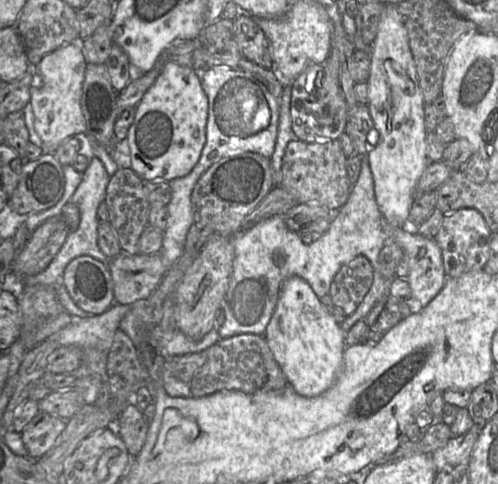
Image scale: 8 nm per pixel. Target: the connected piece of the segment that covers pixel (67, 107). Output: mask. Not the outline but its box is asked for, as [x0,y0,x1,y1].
[29,42,87,152]

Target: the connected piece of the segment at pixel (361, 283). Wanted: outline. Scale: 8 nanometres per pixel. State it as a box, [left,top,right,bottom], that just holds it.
[329,255,373,316]

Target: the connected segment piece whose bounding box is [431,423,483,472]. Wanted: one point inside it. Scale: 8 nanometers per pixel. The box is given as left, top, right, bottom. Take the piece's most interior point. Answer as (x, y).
(458, 449)

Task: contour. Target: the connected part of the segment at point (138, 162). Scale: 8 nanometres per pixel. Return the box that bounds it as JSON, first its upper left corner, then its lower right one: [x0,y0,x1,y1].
[127,62,208,181]

